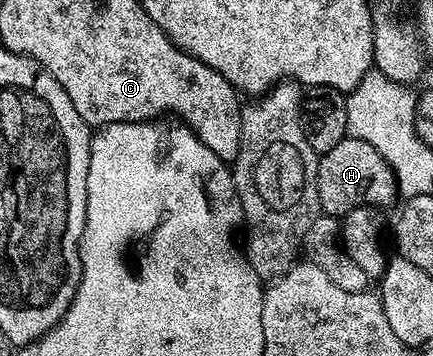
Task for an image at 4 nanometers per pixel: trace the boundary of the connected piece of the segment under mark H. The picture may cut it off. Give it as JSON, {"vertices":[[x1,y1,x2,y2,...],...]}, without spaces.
{"vertices":[[354,137,343,138,330,152,319,155,316,164,316,187,323,213,343,216,356,206,385,208,398,198,396,177,392,169,366,144,366,140]]}

